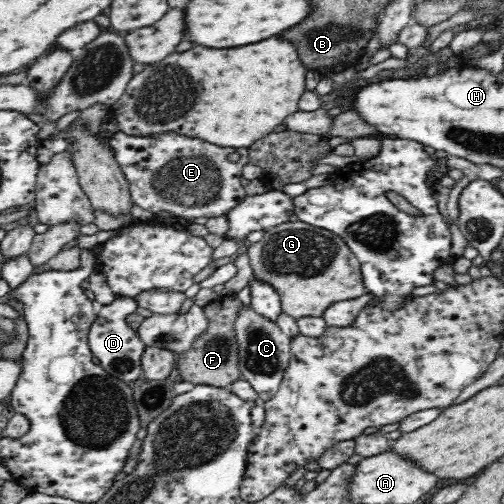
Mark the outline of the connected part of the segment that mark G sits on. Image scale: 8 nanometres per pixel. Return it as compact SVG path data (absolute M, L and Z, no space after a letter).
M296 219L269 228L263 238L247 244L245 249L254 269L254 277L270 283L280 295L281 307L286 314L295 319L305 316L321 316L323 310L333 302L358 298L366 294L359 260L340 235Z

